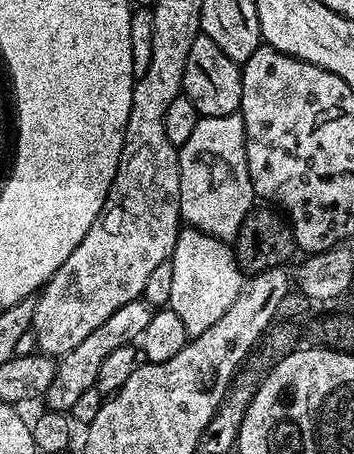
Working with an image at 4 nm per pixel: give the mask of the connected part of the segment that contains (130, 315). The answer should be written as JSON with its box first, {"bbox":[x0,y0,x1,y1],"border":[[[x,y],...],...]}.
{"bbox":[44,299,154,414],"border":[[[145,299],[124,303],[124,307],[120,307],[120,311],[113,315],[108,315],[108,319],[104,319],[104,323],[96,327],[96,331],[92,331],[88,339],[84,339],[84,343],[79,343],[77,347],[72,347],[72,351],[62,354],[57,362],[58,370],[52,379],[52,385],[48,387],[44,398],[45,408],[55,413],[69,414],[72,403],[80,399],[80,394],[97,386],[98,372],[104,359],[108,359],[108,355],[112,355],[116,347],[134,345],[141,338],[144,327],[148,327],[154,312]]]}

